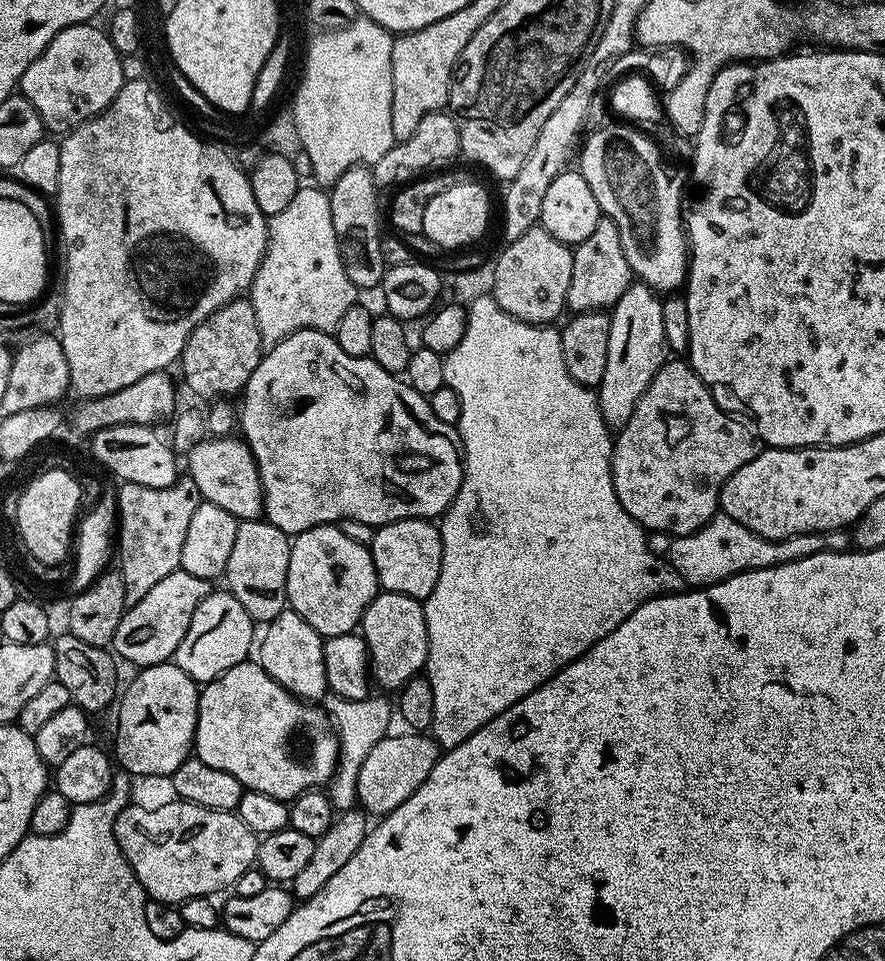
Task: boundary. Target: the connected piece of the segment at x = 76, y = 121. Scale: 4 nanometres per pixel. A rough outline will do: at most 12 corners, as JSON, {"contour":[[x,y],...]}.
{"contour":[[85,22],[61,30],[19,91],[49,133],[105,112],[121,53]]}

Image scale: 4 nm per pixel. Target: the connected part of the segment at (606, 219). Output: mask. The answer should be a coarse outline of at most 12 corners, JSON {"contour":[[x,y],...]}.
{"contour":[[618,226],[575,245],[573,313],[611,309],[633,283]]}

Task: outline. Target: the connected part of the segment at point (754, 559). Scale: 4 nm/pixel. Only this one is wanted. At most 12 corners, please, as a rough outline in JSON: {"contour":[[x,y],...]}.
{"contour":[[717,514],[675,537],[666,559],[685,585],[849,551],[841,530],[767,540]]}

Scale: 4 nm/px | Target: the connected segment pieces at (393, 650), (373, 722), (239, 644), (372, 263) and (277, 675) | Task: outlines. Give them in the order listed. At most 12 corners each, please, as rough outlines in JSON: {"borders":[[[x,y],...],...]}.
{"borders":[[[377,591],[362,635],[370,672],[399,690],[428,663],[421,601]],[[333,695],[340,763],[326,791],[337,813],[358,804],[366,758],[394,708]],[[209,591],[174,662],[197,685],[245,663],[252,615]],[[346,170],[328,192],[344,269],[381,283],[380,196],[371,171]],[[297,612],[267,621],[258,663],[287,692],[329,691],[324,641]]]}

